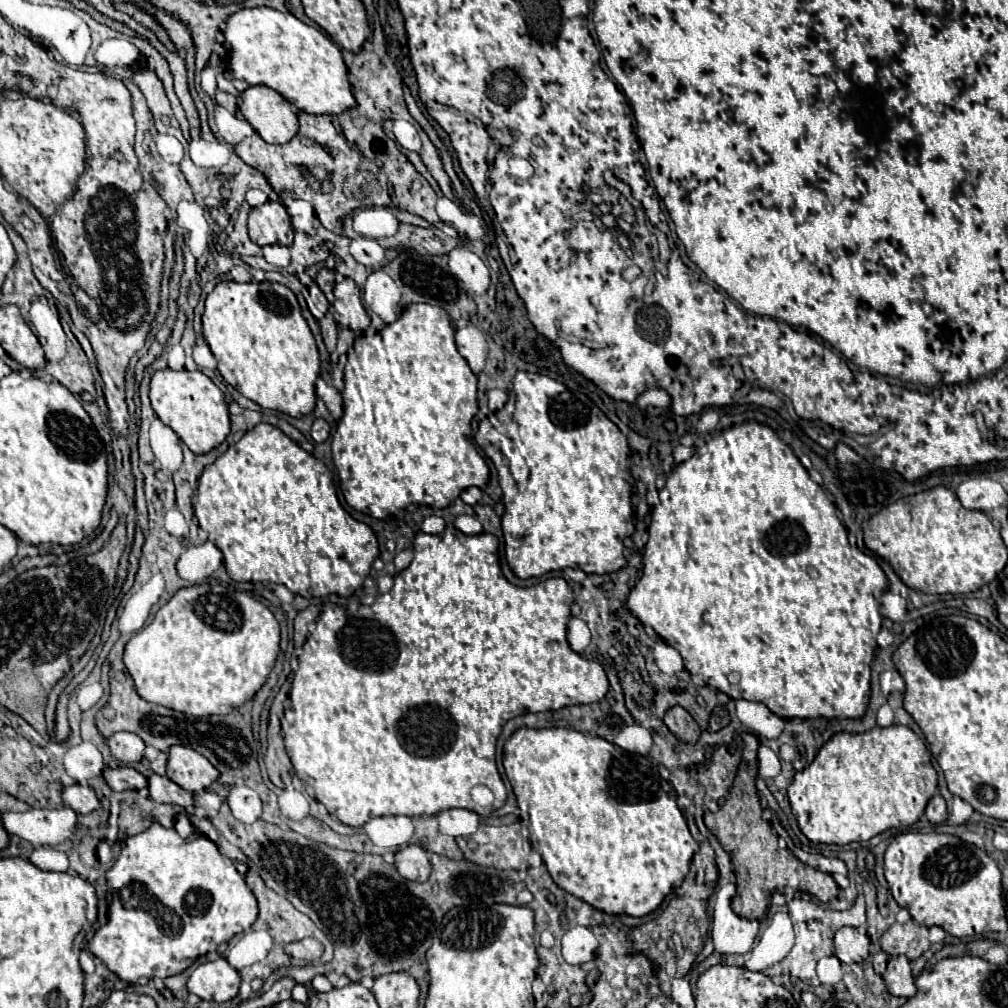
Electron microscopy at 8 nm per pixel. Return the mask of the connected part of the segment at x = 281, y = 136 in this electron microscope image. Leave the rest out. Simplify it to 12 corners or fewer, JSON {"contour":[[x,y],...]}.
{"contour":[[266,85],[242,93],[240,113],[266,143],[298,131],[290,103]]}

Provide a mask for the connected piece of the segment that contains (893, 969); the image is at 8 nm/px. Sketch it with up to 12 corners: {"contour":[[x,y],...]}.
{"contour":[[890,957],[882,977],[890,995],[908,999],[916,993],[910,961]]}

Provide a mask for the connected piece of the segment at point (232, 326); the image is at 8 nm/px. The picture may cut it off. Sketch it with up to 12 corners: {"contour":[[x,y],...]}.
{"contour":[[222,281],[204,339],[244,397],[314,411],[318,347],[288,287]]}

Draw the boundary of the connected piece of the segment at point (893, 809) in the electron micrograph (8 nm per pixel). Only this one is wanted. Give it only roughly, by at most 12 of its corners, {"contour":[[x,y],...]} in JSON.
{"contour":[[908,727],[838,733],[794,775],[812,843],[916,823],[936,769]]}

